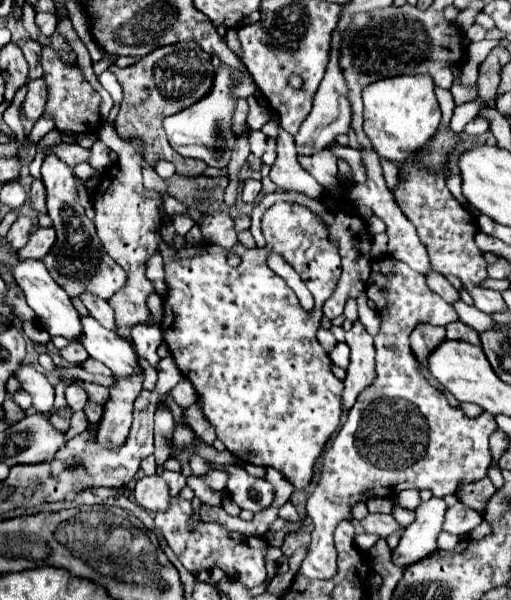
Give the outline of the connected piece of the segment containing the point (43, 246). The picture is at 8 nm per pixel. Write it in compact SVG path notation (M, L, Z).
M36 229L32 233L32 239L26 243L26 247L20 249L20 255L42 259L52 251L52 245L56 245L56 231L54 229Z

